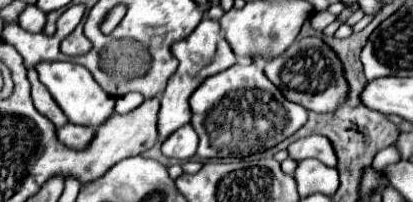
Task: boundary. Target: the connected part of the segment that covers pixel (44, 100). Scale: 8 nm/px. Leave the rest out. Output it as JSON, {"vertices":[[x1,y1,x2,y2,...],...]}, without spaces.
{"vertices":[[29,71,27,77,29,77,29,81,31,81,31,97,33,97,33,103,35,103,37,111,43,113,55,127,65,125,67,117,61,113,59,105,51,99,51,93,45,89,45,85,39,81,37,71]]}

